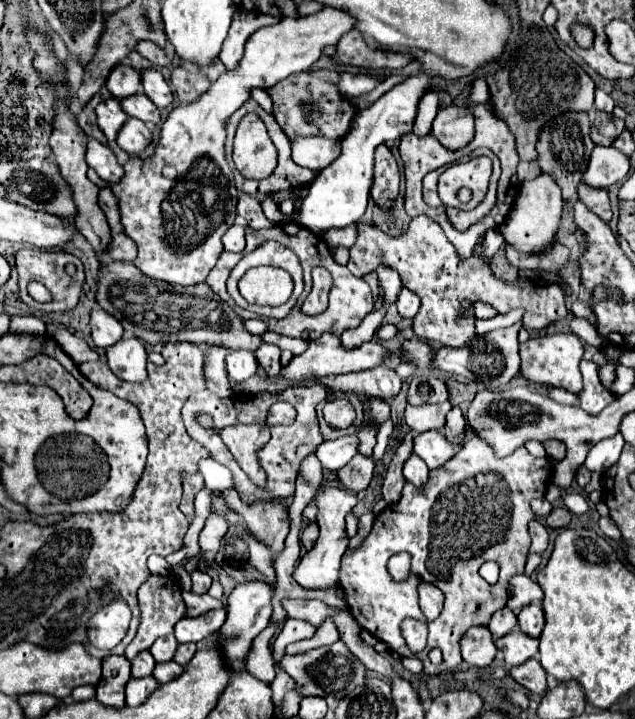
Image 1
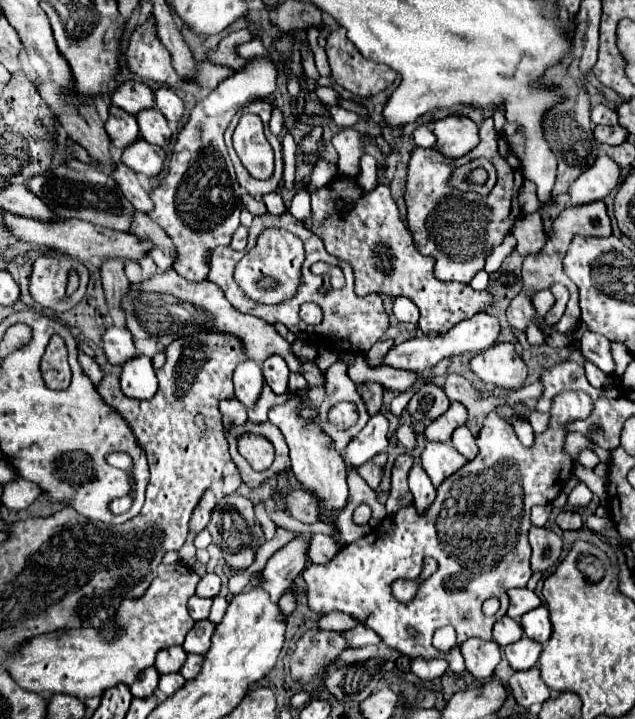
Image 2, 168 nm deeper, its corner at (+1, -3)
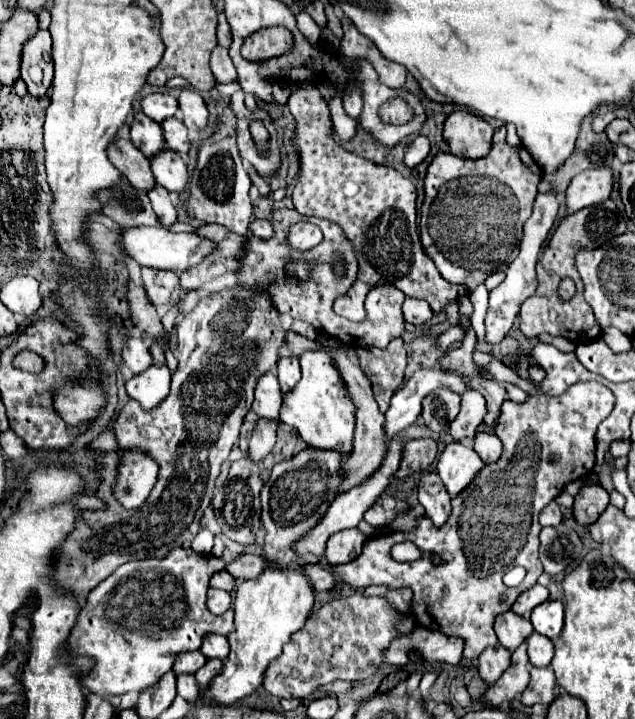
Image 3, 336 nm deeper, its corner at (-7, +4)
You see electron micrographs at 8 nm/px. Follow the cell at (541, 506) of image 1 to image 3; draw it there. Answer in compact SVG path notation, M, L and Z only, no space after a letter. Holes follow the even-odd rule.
M556 501L548 503L548 505L544 507L544 511L540 513L540 523L542 523L542 525L560 525L560 521L562 521L562 513L560 513L558 503L556 503Z

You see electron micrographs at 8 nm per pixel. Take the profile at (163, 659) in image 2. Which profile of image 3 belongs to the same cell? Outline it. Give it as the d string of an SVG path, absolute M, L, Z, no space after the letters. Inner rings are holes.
M186 651L182 655L176 655L176 661L174 661L174 673L180 675L180 673L194 673L196 669L200 669L204 665L204 655L200 651Z

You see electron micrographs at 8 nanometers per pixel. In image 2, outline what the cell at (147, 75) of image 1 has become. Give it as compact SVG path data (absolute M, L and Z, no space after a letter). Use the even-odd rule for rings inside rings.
M158 88L154 92L156 108L164 114L168 122L180 122L184 116L184 102L176 96L172 88Z

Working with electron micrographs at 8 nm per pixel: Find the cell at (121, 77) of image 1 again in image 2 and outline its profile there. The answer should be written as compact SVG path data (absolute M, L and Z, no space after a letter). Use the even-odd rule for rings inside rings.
M124 82L112 94L112 104L136 116L140 110L148 110L154 106L154 92L144 82Z

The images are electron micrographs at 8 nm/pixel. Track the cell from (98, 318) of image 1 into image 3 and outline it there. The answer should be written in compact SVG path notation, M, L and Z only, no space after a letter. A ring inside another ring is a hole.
M130 335L124 349L122 349L122 359L124 359L124 365L136 375L140 371L144 371L144 367L148 367L152 363L152 355L146 347L146 343L140 339L140 337L134 337Z

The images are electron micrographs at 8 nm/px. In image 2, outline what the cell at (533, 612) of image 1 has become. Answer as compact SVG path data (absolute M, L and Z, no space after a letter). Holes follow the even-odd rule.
M540 606L536 610L530 610L528 614L522 616L522 628L524 628L524 634L540 644L548 642L550 634L552 634L552 624L550 624L550 618L548 618L548 608L546 606Z

